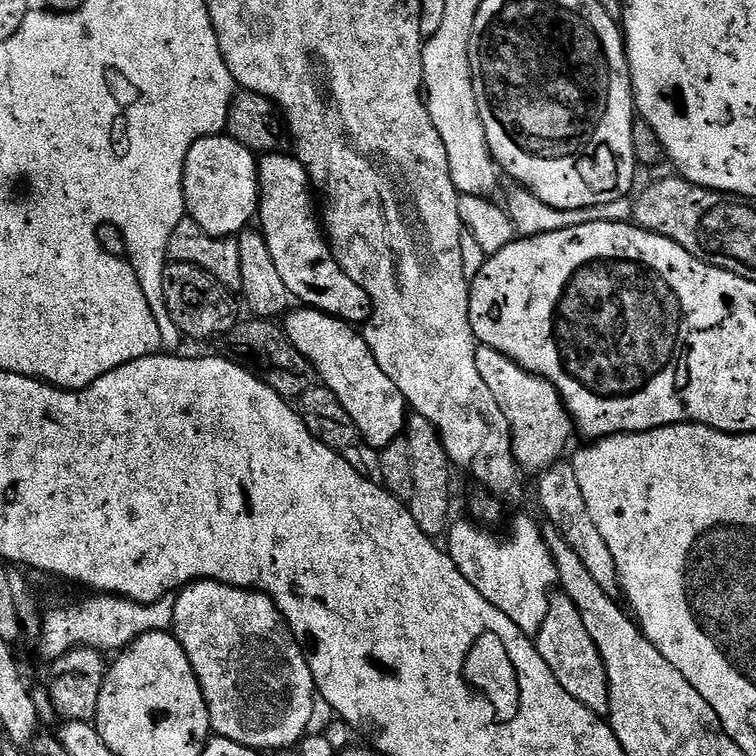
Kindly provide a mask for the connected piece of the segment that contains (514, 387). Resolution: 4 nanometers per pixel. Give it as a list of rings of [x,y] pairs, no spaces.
[[[477,347],[476,361],[478,374],[482,374],[482,382],[490,386],[490,394],[494,394],[498,406],[502,406],[502,414],[506,414],[517,468],[524,474],[545,472],[551,464],[557,463],[563,457],[560,455],[564,451],[569,451],[568,439],[574,436],[572,416],[568,413],[564,399],[549,380],[528,372],[498,350]]]

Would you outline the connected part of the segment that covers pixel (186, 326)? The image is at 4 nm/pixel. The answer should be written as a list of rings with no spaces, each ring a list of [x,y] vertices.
[[[193,264],[167,265],[165,274],[165,298],[169,314],[185,337],[208,340],[211,336],[223,337],[238,323],[236,308],[232,305],[233,293],[215,276]]]

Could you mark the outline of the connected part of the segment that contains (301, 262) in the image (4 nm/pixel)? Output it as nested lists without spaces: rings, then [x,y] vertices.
[[[283,151],[261,155],[258,160],[260,170],[260,206],[258,224],[270,246],[270,255],[282,282],[286,282],[289,297],[296,296],[301,305],[317,308],[327,316],[336,316],[345,324],[363,326],[372,319],[372,300],[338,266],[322,231],[318,212],[312,209],[314,189],[308,172],[295,155],[284,156]]]

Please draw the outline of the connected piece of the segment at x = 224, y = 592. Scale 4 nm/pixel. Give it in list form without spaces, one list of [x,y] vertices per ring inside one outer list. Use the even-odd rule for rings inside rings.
[[[198,580],[195,584],[189,584],[187,588],[179,589],[174,606],[174,616],[171,631],[176,641],[186,650],[186,658],[190,658],[190,666],[200,683],[200,689],[204,695],[204,701],[208,707],[208,717],[212,723],[211,731],[222,738],[230,738],[230,742],[238,742],[247,748],[263,750],[263,748],[288,748],[299,745],[306,733],[312,727],[312,715],[318,705],[318,693],[316,683],[310,674],[310,666],[304,657],[304,649],[298,641],[292,637],[292,631],[288,629],[288,623],[284,616],[276,608],[276,603],[265,592],[253,592],[251,588],[235,588],[229,584],[220,584],[216,580]]]

